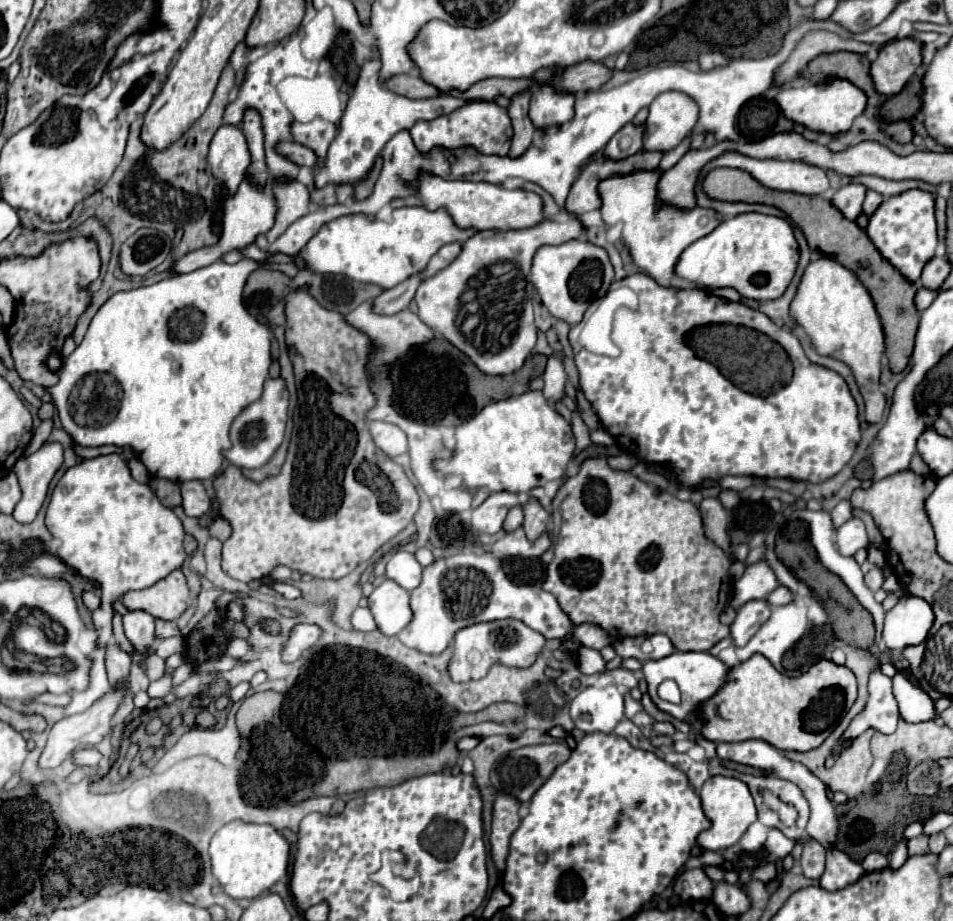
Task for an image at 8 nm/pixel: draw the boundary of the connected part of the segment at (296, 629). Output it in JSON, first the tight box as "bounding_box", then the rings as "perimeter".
{"bounding_box":[282,623,322,663],"perimeter":[[[298,623],[292,627],[286,643],[284,643],[284,649],[282,649],[282,659],[286,663],[292,663],[296,659],[302,657],[302,653],[306,649],[310,649],[322,635],[322,629],[314,623]]]}

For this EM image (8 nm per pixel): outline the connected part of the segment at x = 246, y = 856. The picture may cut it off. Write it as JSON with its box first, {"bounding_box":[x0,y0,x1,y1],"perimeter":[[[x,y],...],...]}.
{"bounding_box":[210,821,290,899],"perimeter":[[[230,821],[210,841],[212,873],[232,899],[254,899],[266,893],[288,873],[288,855],[290,847],[286,839],[270,825]]]}

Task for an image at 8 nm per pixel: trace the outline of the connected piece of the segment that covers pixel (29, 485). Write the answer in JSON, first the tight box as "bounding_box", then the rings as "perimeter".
{"bounding_box":[14,443,62,523],"perimeter":[[[44,443],[36,453],[16,461],[14,473],[18,475],[22,487],[22,499],[14,509],[16,521],[28,523],[40,511],[48,485],[62,465],[62,451],[60,443]]]}

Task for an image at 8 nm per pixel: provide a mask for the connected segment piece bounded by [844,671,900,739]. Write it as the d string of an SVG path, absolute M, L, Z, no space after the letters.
M876 671L870 675L868 681L868 701L864 709L850 721L844 739L856 739L868 729L876 729L884 735L890 735L896 731L898 719L900 713L892 695L892 679Z

